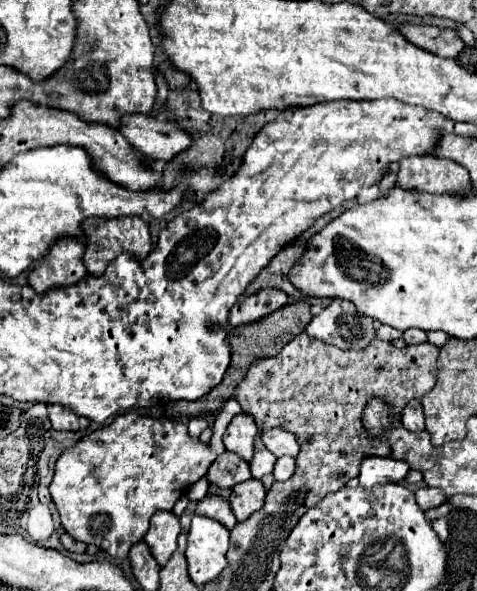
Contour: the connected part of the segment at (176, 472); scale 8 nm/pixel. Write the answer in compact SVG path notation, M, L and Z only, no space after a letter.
M236 397L224 403L213 424L214 435L212 435L210 445L204 445L198 439L190 439L186 425L182 423L176 423L170 419L148 419L136 413L118 415L114 417L110 425L104 425L88 433L86 437L82 437L74 447L68 447L60 455L60 459L56 461L54 479L50 483L50 495L52 495L52 501L56 503L56 509L60 513L60 521L66 533L78 541L98 545L102 551L106 551L112 557L124 559L130 547L136 541L144 539L150 517L158 509L172 509L178 497L192 483L204 477L204 473L214 463L214 459L224 451L222 435L230 417L234 417L240 411L242 409Z

